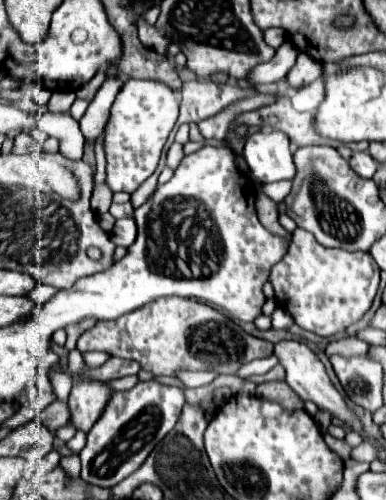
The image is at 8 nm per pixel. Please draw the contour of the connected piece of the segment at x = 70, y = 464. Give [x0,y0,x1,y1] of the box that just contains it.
[60,454,80,476]

